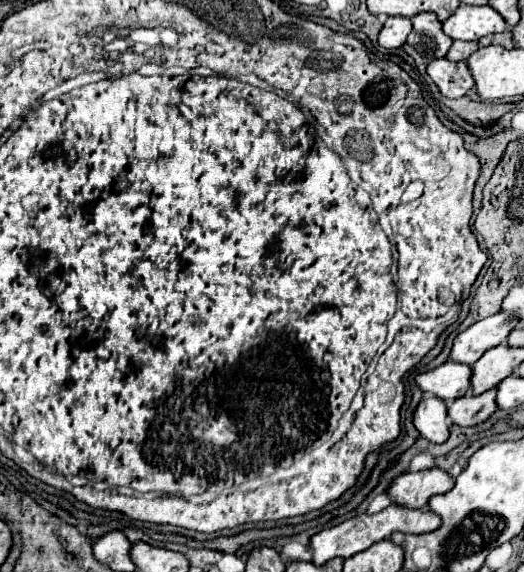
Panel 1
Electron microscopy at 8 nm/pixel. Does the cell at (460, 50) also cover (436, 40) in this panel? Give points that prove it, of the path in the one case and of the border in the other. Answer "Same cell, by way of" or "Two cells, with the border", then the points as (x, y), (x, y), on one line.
Two cells, with the border (446, 57), (448, 50), (450, 50), (452, 44), (454, 43), (454, 40)

